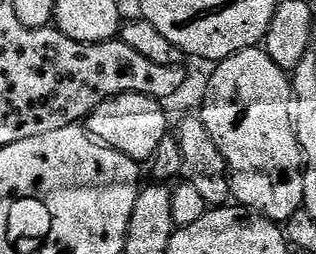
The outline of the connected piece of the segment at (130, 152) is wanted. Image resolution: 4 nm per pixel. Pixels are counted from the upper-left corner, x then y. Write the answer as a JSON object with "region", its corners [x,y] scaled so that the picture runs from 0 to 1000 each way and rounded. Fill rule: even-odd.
{"region":[[[380,370],[351,394],[316,402],[266,476],[266,500],[301,551],[339,567],[354,591],[380,591],[405,622],[440,638],[484,634],[494,575],[532,528],[525,441],[503,398],[456,370]]]}

